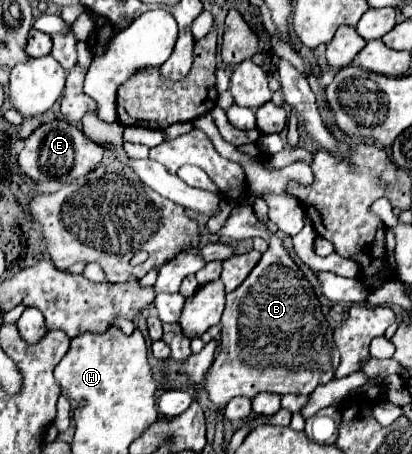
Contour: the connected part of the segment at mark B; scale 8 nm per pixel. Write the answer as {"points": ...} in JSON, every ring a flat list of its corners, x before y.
{"points":[[241,204,231,212,219,236,235,241,259,236,269,244,269,250,261,256,259,264,253,268,247,280,237,290,227,294,227,306,221,318,221,352,217,354,215,362,211,364,205,376,205,390,217,408,217,424,223,422,225,404,235,396,255,398,261,392,271,392,271,394,281,394,281,396,283,394,311,394,317,386,329,382,337,368,337,348,331,342,333,326,325,320,313,286,309,284,305,274,299,270,299,266,293,262,289,252,283,248,281,240,273,232,269,232,265,224,257,220,257,216,253,214,249,206,241,206]]}

